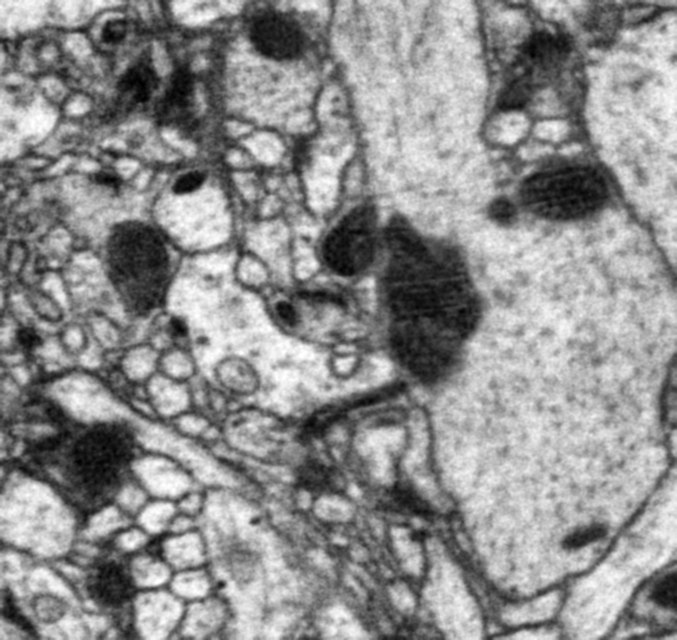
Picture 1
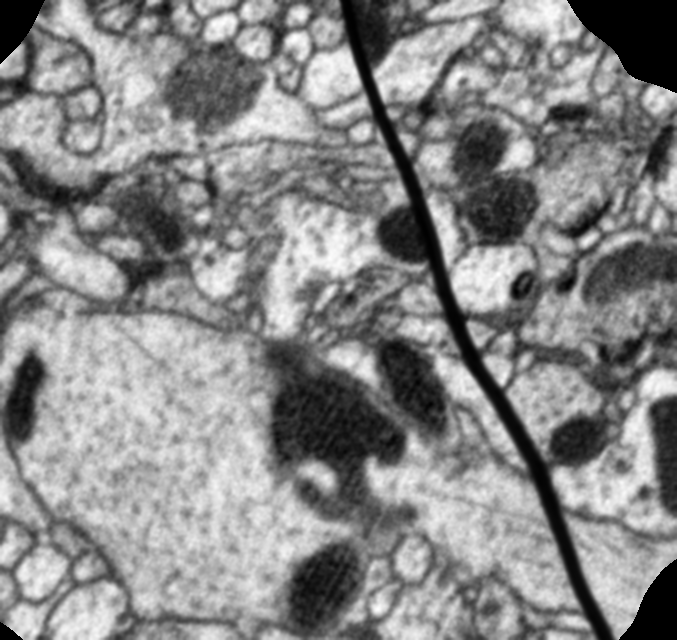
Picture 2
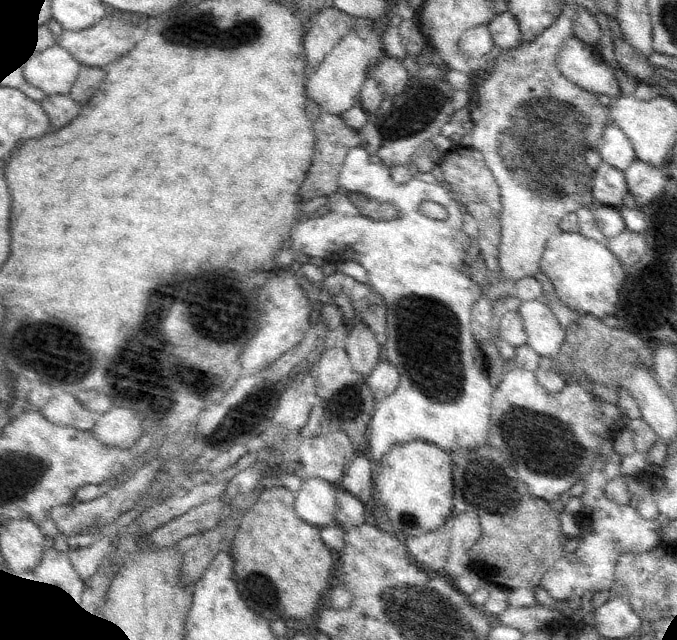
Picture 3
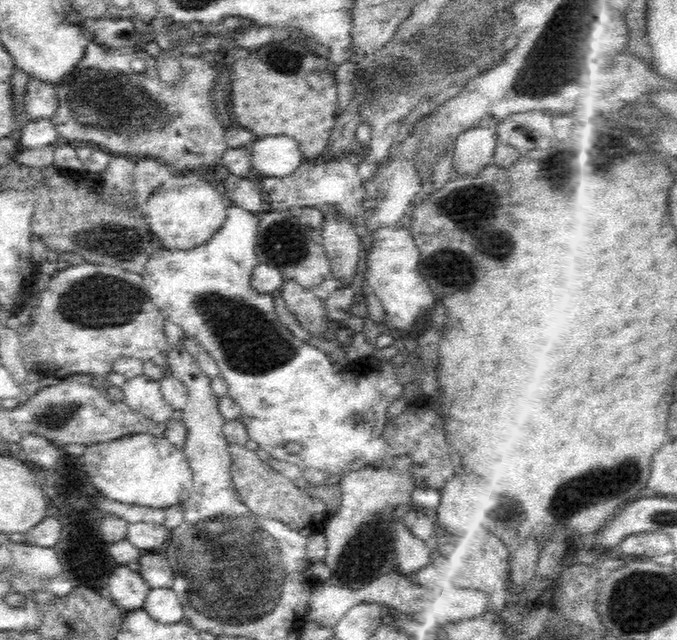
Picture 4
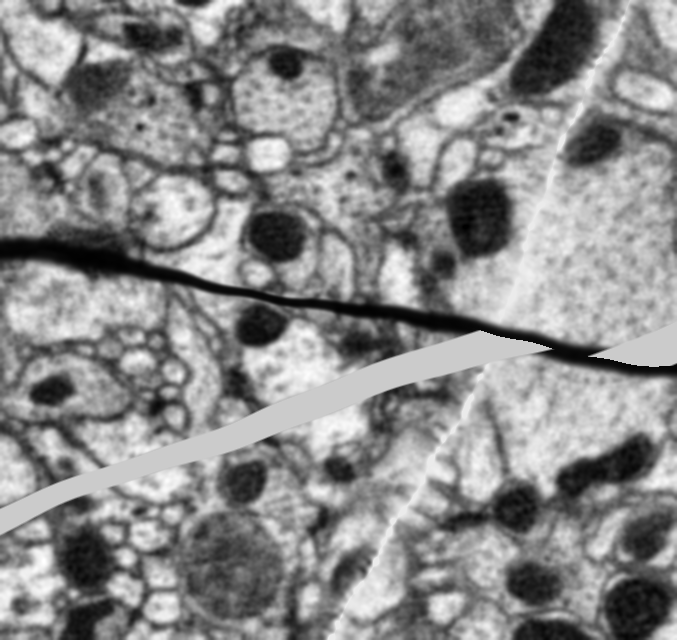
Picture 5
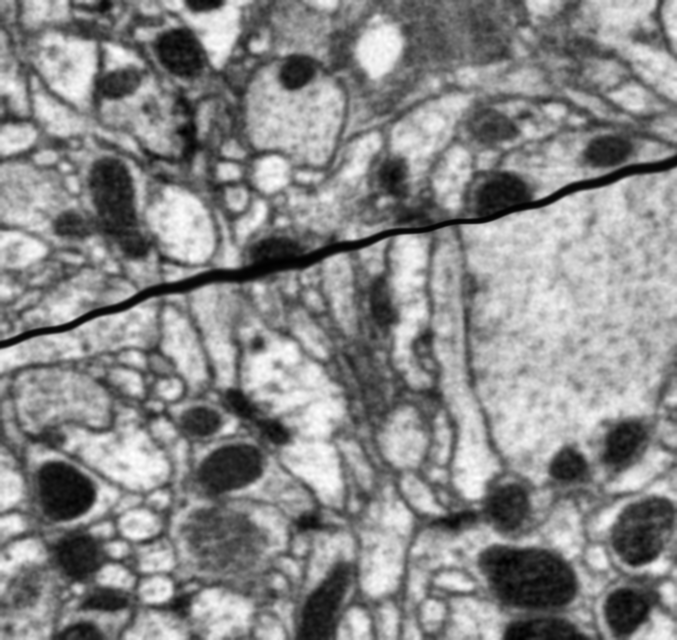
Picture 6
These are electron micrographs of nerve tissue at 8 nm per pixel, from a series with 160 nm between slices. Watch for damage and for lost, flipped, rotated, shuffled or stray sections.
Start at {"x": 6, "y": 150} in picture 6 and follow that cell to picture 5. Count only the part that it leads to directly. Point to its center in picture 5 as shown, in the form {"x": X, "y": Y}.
{"x": 17, "y": 135}

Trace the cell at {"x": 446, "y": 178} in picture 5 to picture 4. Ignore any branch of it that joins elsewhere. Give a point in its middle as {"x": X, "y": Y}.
{"x": 474, "y": 150}

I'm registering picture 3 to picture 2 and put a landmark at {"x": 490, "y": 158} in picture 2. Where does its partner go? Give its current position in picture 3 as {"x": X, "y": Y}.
{"x": 532, "y": 452}

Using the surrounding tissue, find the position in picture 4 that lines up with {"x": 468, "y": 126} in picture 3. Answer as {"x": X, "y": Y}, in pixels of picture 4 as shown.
{"x": 314, "y": 554}

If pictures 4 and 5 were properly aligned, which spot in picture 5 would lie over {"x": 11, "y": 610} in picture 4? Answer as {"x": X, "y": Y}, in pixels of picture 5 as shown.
{"x": 16, "y": 614}

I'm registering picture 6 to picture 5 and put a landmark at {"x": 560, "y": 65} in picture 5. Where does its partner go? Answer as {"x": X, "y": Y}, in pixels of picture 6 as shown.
{"x": 569, "y": 71}

